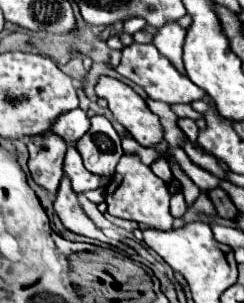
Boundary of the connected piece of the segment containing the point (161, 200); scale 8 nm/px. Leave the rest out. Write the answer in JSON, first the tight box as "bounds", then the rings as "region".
{"bounds":[106,155,174,231],"region":[[[122,155],[116,173],[110,177],[106,189],[106,203],[108,213],[122,219],[132,219],[146,227],[156,227],[160,231],[172,231],[174,217],[170,213],[170,191],[168,185],[156,177],[150,167],[140,163],[134,155]]]}

